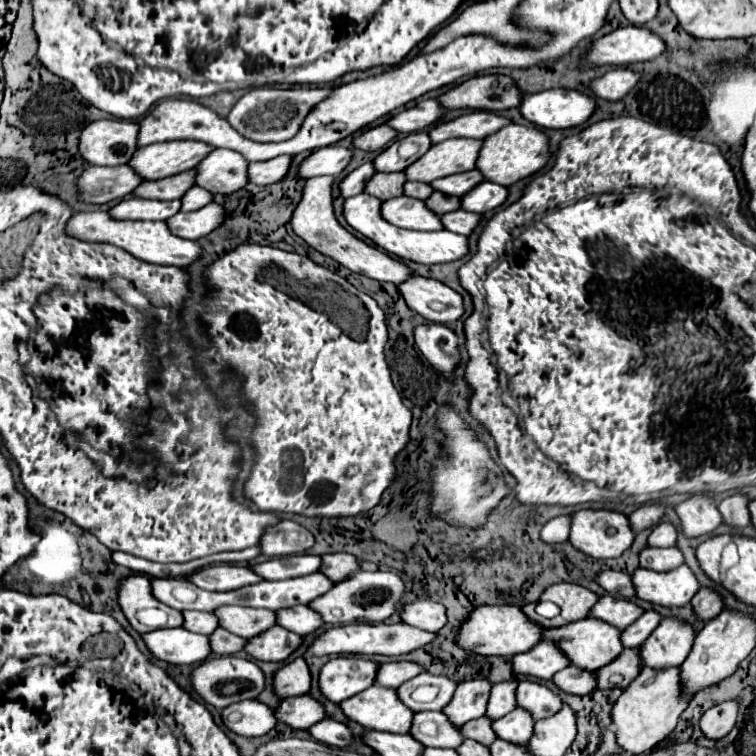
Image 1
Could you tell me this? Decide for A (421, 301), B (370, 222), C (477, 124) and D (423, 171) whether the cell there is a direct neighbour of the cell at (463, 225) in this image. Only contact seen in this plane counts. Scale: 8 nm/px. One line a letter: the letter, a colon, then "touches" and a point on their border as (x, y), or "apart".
A: apart
B: touches (455, 232)
C: apart
D: apart

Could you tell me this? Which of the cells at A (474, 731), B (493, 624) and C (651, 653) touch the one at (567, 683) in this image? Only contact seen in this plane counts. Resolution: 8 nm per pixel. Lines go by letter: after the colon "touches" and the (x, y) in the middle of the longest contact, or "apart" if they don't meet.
A: apart
B: apart
C: apart

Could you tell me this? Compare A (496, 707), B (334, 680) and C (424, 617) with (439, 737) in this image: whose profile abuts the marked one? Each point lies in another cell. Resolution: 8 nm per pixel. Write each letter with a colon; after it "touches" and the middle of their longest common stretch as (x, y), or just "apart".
A: apart
B: apart
C: apart

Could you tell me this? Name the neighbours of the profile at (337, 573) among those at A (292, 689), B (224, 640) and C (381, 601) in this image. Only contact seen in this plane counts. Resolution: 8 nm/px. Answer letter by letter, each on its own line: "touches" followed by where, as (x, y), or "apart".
A: apart
B: apart
C: touches (348, 577)

